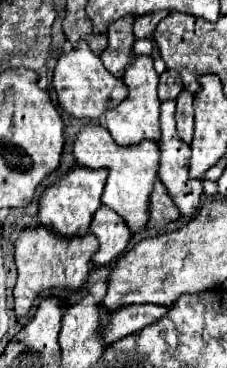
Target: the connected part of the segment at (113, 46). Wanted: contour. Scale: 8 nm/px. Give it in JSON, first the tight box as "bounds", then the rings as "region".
{"bounds":[102,16,134,78],"region":[[[124,16],[108,26],[108,48],[102,52],[102,62],[116,78],[124,74],[126,64],[134,56],[132,24],[134,24],[134,16]]]}

